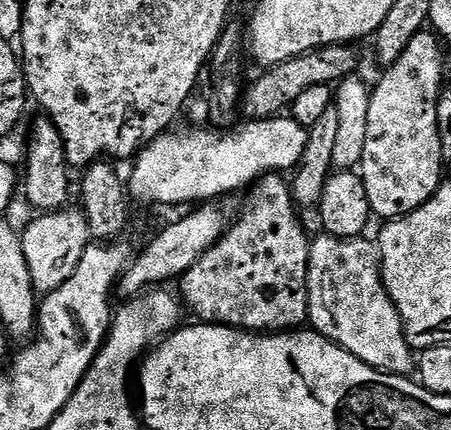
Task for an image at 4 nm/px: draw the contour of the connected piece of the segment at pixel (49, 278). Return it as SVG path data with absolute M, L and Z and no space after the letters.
M72 206L59 211L45 211L36 217L37 220L28 229L23 229L20 241L37 293L47 294L58 290L62 282L66 282L70 274L74 274L78 262L82 262L82 254L87 250L92 235L84 212L75 212Z

